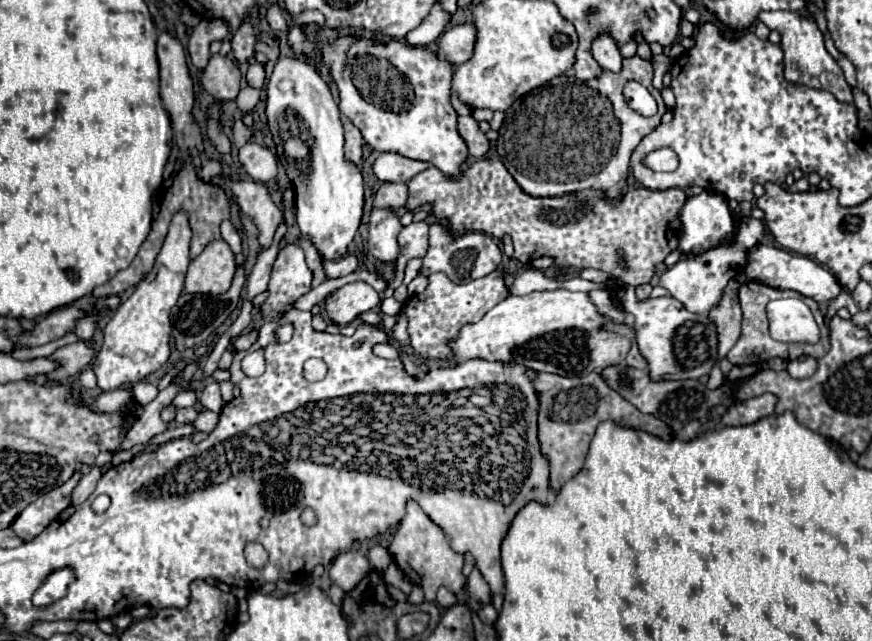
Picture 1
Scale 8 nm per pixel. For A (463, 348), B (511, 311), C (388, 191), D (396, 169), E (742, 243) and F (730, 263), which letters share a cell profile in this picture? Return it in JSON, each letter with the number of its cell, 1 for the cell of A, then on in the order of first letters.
{"A":1,"B":1,"C":2,"D":3,"E":4,"F":4}

